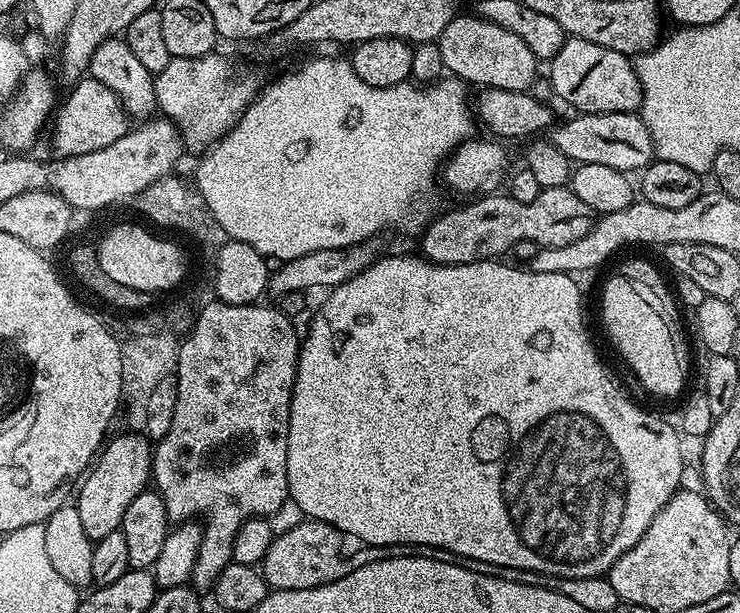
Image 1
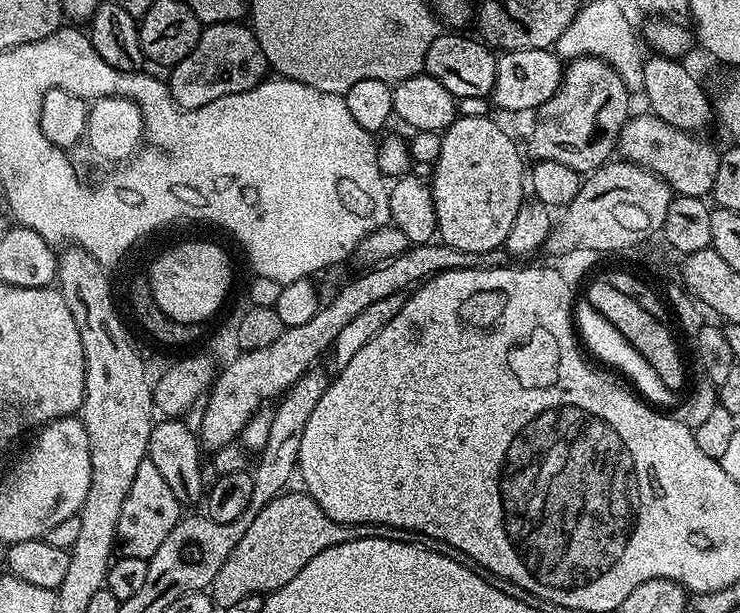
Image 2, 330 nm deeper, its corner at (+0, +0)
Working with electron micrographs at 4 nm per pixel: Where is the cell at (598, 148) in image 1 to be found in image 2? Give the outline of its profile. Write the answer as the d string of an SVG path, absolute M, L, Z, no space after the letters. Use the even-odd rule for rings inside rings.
M651 114L644 116L629 115L616 139L616 152L619 159L637 164L650 170L655 176L661 176L669 188L678 196L707 197L714 186L714 177L718 174L718 162L721 149L700 140L699 135L683 132L670 122Z

